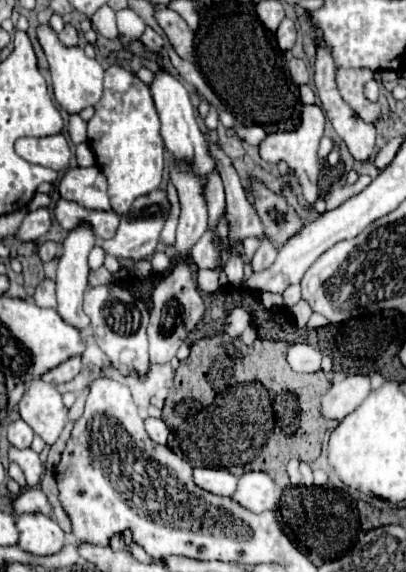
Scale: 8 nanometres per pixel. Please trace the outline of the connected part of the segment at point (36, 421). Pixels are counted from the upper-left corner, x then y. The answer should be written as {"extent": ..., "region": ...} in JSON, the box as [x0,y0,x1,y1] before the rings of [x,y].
{"extent":[18,379,68,445],"region":[[[34,379],[18,405],[20,417],[40,435],[46,445],[54,445],[68,423],[68,409],[62,403],[62,395],[54,385]]]}

